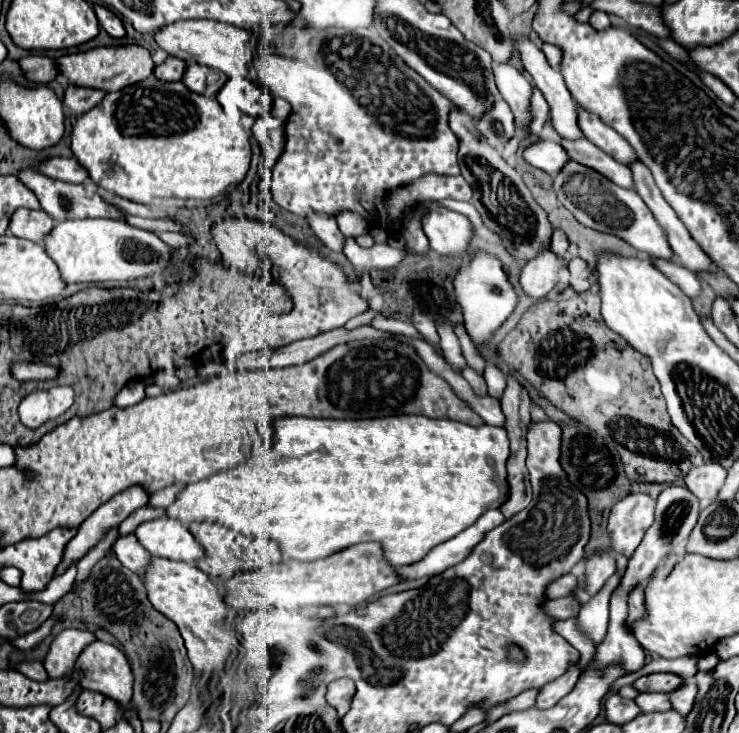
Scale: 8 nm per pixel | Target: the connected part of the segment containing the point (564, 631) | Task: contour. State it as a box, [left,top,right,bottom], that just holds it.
[555,619,597,671]

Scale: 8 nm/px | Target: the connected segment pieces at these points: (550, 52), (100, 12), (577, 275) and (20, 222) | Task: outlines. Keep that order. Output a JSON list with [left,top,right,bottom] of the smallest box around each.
[[543,45,561,67],[95,5,125,37],[569,257,591,293],[9,207,55,243]]

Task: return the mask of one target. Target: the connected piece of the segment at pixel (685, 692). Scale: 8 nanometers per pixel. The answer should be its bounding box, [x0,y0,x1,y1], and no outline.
[669,683,697,717]

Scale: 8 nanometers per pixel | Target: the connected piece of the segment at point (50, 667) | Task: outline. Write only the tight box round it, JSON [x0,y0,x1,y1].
[43,629,95,679]

